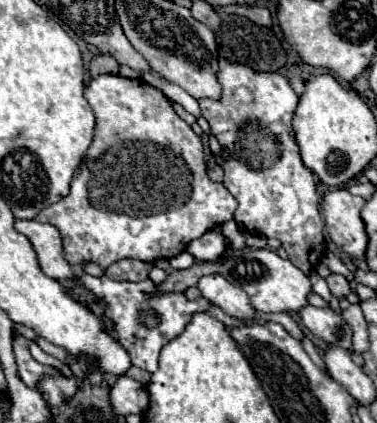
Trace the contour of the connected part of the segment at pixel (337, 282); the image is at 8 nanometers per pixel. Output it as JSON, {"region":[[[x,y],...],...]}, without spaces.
{"region":[[[330,275],[328,279],[326,279],[326,283],[328,283],[328,287],[330,287],[330,291],[332,291],[332,295],[336,297],[336,299],[344,299],[344,297],[348,297],[348,281],[342,277],[342,275]]]}

